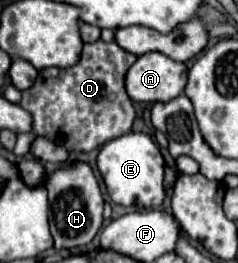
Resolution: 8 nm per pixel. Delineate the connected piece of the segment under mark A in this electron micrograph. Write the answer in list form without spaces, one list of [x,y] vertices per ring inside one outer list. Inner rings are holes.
[[[147,52],[129,68],[125,90],[135,102],[169,102],[183,92],[185,82],[185,64],[173,62],[161,52]]]

